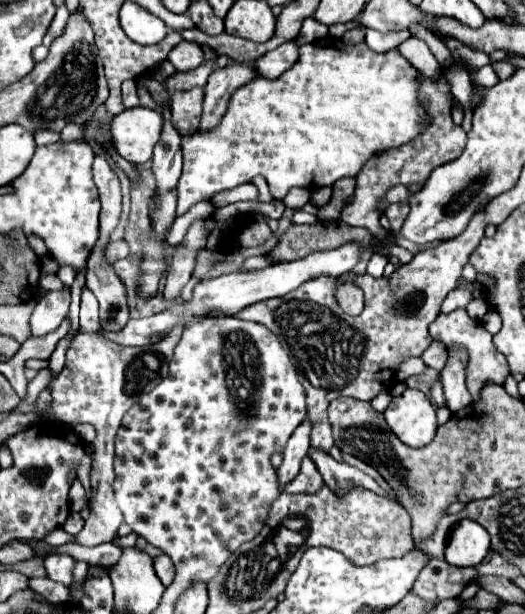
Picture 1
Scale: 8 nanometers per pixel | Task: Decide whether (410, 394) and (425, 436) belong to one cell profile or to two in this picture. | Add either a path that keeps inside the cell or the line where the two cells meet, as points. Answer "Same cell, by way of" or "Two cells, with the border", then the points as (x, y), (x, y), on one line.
Same cell, by way of (427, 415)

